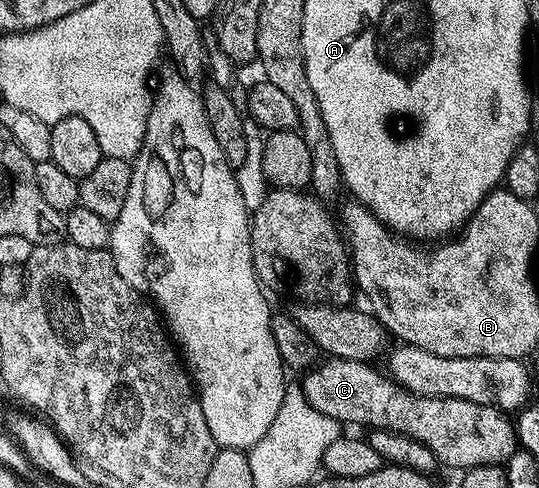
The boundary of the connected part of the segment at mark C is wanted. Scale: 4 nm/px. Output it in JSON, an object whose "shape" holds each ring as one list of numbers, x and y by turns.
{"shape":[[325,358,313,365,304,373,305,376,299,381,301,392,315,406,315,410,327,414,327,418,335,418,342,425,362,424,365,430,374,428,386,428,399,434,407,434,415,438,417,442,423,442,431,454,435,454,438,465,456,470,474,468,484,464,504,465,511,453,516,452,519,445,517,442,517,430,514,421,500,408,492,404,476,404,467,402,463,398,439,398,438,396,420,396,411,390,407,390,402,384,393,381,393,377,381,372,372,363,364,360,338,360]]}

